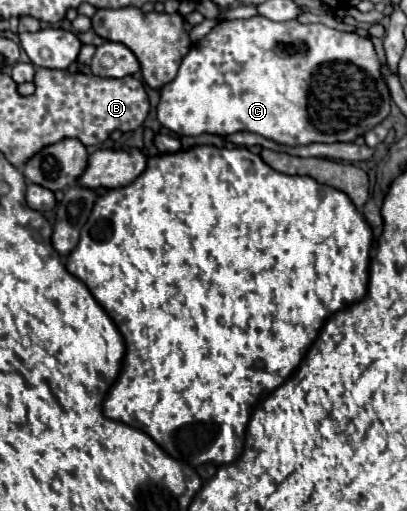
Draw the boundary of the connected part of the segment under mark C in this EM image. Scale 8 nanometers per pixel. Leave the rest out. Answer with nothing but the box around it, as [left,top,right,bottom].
[157,16,391,148]

